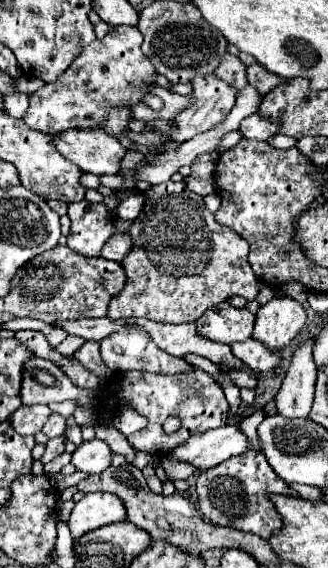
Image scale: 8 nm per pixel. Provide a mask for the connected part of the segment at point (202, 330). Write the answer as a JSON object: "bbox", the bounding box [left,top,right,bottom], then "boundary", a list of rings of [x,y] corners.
{"bbox":[198,301,254,343],"boundary":[[[228,301],[210,307],[198,321],[198,333],[216,343],[238,343],[252,335],[254,315],[248,309],[236,309]]]}

